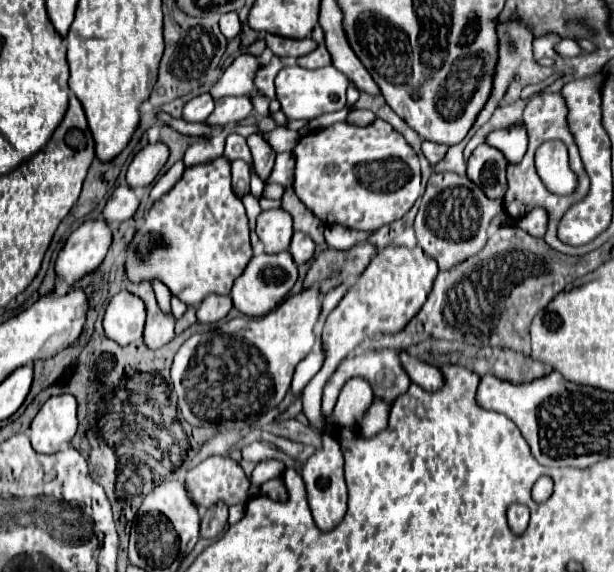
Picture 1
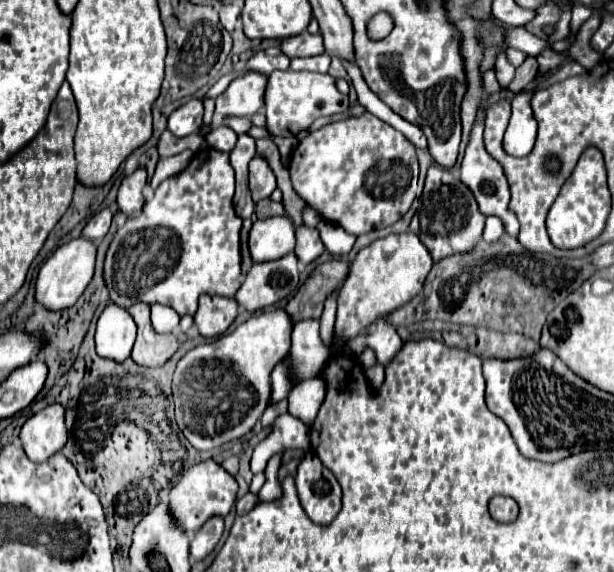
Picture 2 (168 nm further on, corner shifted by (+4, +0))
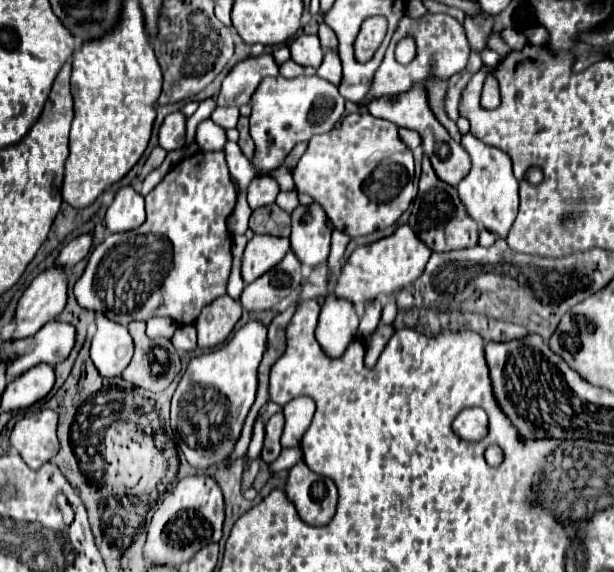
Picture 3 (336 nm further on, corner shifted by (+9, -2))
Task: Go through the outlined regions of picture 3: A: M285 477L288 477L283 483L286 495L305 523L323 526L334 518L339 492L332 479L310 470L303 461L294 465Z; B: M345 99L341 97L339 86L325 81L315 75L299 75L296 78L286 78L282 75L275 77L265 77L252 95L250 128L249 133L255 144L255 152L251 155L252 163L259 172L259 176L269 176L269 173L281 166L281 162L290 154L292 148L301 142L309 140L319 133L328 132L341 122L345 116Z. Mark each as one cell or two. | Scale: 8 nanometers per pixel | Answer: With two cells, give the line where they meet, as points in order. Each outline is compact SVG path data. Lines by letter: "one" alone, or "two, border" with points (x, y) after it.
A: one
B: one

